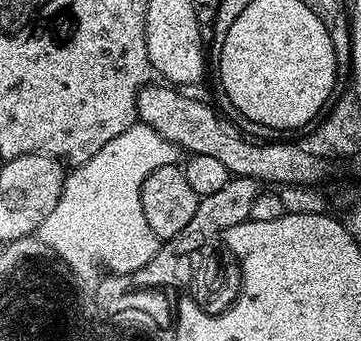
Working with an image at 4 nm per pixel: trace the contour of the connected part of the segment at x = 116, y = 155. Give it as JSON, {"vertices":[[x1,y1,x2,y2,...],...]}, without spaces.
{"vertices":[[138,121,127,129,127,133,119,133,119,137,107,141,91,161,76,164,66,174,59,203,63,203,64,197,69,203,89,207,89,213,97,211,99,219,107,221,107,251,111,251,115,259,116,274,131,274,155,257,159,240,155,229,147,225,147,217,143,217,141,190,143,181,147,181,155,169,174,166,178,162,177,155,179,148,174,143,167,141,167,137,159,137,155,129]]}

